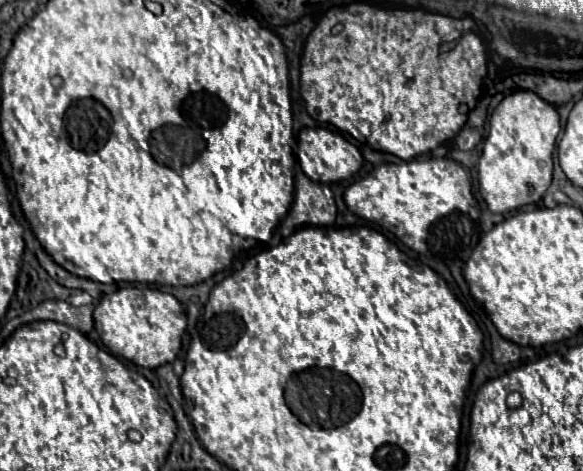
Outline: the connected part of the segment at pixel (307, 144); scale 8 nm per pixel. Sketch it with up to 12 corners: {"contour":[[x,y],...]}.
{"contour":[[327,128],[299,134],[299,164],[317,182],[351,178],[361,152]]}

